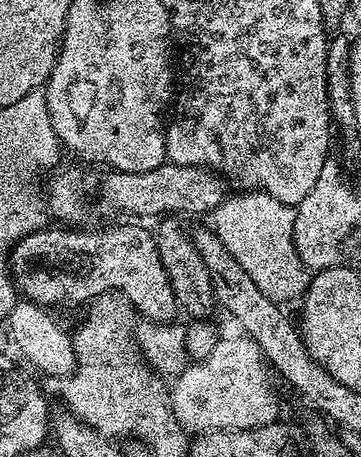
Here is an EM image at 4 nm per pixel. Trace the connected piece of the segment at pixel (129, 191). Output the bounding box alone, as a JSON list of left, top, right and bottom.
[102,163,228,219]

